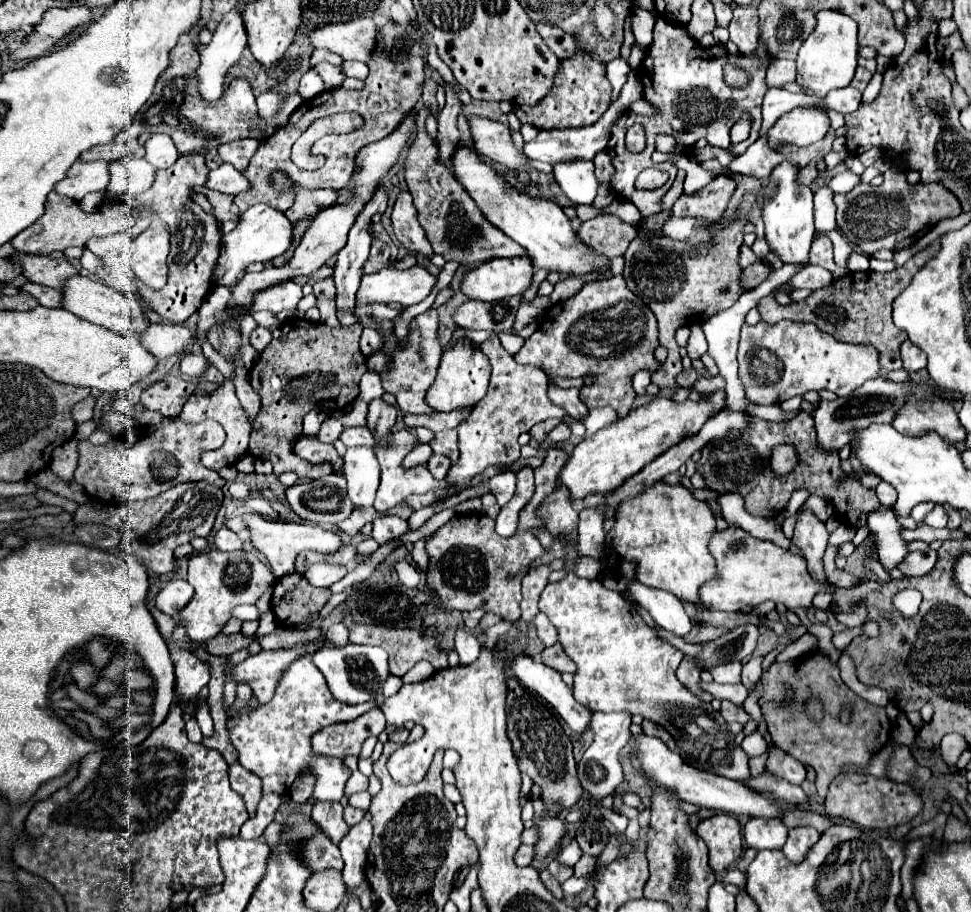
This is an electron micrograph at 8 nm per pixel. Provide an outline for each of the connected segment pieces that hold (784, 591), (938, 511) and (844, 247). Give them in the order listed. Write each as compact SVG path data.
M730 525L726 531L714 533L710 541L710 551L716 557L720 579L708 581L700 587L700 599L704 605L720 611L738 611L744 605L760 605L764 601L784 603L792 613L798 615L807 631L816 636L818 647L831 662L836 663L839 660L842 652L832 644L832 630L827 626L814 626L806 616L808 609L812 607L814 595L820 593L824 585L830 593L834 593L834 585L828 581L822 583L812 579L806 569L804 557L790 553L788 549L782 549L770 541L760 541L736 525Z
M936 505L924 519L922 519L922 523L924 525L928 525L928 527L946 527L946 523L948 523L948 513L946 513L946 509L942 507L942 505Z
M838 229L828 231L826 235L828 235L828 237L832 239L832 243L834 243L834 261L836 261L840 267L846 267L846 259L848 259L848 255L852 253L852 245L844 241L844 237L840 235Z

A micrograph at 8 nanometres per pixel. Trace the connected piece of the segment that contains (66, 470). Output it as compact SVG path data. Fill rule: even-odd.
M76 439L60 445L54 453L52 453L52 463L50 469L54 471L54 475L58 475L64 481L72 481L74 479L74 469L76 469L76 461L78 461L78 453L76 453Z

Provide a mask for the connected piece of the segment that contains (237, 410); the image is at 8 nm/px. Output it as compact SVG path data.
M224 381L222 387L210 395L210 393L202 393L202 391L196 391L194 395L190 395L190 399L186 401L182 413L180 413L180 419L186 421L186 423L200 423L204 419L216 419L224 431L226 431L226 441L224 445L214 451L214 453L204 453L202 455L202 465L208 467L208 469L222 469L222 467L230 467L236 463L236 459L248 451L248 437L250 437L250 421L248 421L248 415L246 411L242 409L236 393L234 393L234 385L230 381Z

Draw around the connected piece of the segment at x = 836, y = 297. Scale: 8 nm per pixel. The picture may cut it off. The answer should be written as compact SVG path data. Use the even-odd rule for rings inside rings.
M936 239L928 249L916 253L904 267L898 267L890 273L874 273L874 271L850 273L848 277L836 279L830 287L812 291L800 303L778 305L776 299L772 295L768 295L768 297L760 299L760 303L756 303L756 309L760 311L762 319L766 323L772 323L772 325L782 321L782 319L806 321L806 323L814 323L816 327L820 327L820 331L830 333L838 341L874 345L880 351L882 369L886 369L886 371L902 369L900 345L908 339L908 333L900 331L892 323L892 301L908 287L908 283L922 269L922 265L938 253L938 247L940 247L940 239Z

